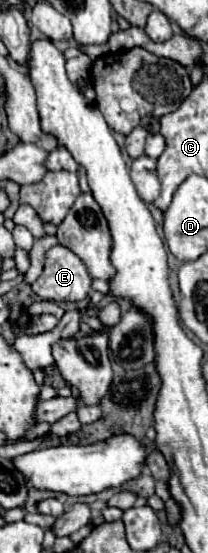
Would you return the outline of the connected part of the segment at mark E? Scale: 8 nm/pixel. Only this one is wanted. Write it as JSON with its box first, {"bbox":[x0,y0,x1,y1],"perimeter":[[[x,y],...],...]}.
{"bbox":[32,245,90,301],"perimeter":[[[54,245],[48,249],[44,269],[34,281],[32,291],[46,301],[82,301],[90,293],[90,275],[80,257],[68,247]]]}

